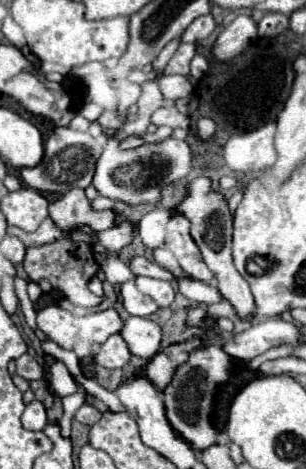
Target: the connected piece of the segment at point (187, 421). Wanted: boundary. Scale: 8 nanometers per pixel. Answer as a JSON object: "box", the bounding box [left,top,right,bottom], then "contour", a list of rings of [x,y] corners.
{"box":[165,338,231,450],"contour":[[[207,338],[207,346],[191,352],[189,360],[175,372],[171,386],[165,388],[165,408],[167,418],[171,426],[195,448],[205,450],[215,442],[217,430],[211,426],[211,410],[213,410],[213,390],[217,384],[225,382],[229,378],[231,370],[231,356],[213,342],[213,338]]]}

